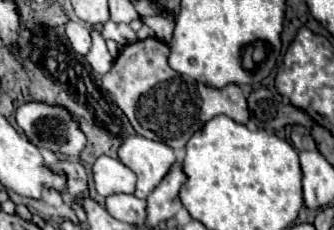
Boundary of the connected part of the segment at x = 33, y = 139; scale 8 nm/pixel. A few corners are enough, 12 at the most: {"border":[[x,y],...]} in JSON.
{"border":[[25,102],[17,126],[39,150],[75,158],[87,136],[65,106]]}

